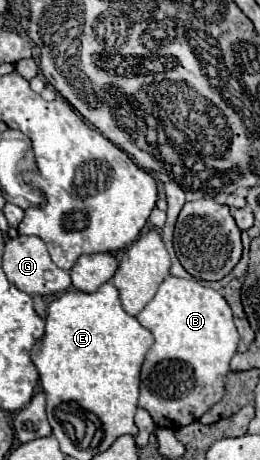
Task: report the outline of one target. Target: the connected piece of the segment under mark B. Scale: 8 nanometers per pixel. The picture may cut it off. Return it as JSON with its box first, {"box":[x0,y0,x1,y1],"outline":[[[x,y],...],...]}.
{"box":[136,276,240,428],"outline":[[[166,276],[156,296],[142,308],[142,312],[136,318],[154,336],[154,346],[148,350],[146,360],[142,364],[138,406],[150,412],[154,424],[160,428],[182,428],[190,422],[200,420],[200,416],[222,398],[226,374],[230,370],[230,360],[240,340],[230,306],[216,290],[202,286],[198,280]]]}

